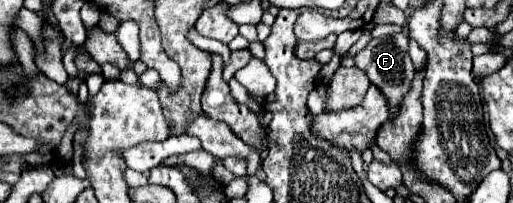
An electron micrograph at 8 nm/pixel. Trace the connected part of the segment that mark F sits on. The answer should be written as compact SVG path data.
M394 34L394 36L382 36L372 40L364 50L360 50L356 56L356 66L364 70L374 86L382 90L382 94L388 98L390 104L390 116L398 112L398 102L402 94L410 88L410 78L414 78L414 64L408 56L408 36L406 34Z

